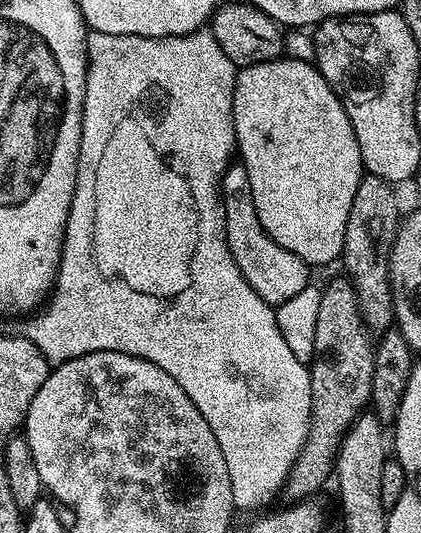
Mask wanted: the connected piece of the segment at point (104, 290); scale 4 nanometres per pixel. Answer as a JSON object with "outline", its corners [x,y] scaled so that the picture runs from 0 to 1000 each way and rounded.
{"outline":[[[489,51],[468,54],[463,62],[416,69],[207,60],[204,169],[195,195],[185,326],[157,420],[157,445],[147,452],[138,525],[97,585],[64,600],[74,602],[57,617],[57,630],[86,644],[86,651],[95,651],[105,674],[124,689],[147,685],[162,674],[209,666],[219,659],[285,659],[352,681],[371,681],[380,696],[399,696],[399,704],[409,704],[409,711],[418,711],[418,719],[437,726],[437,741],[447,741],[447,749],[466,756],[475,779],[494,786],[494,801],[504,801],[504,816],[513,816],[513,831],[523,831],[523,846],[532,846],[532,869],[542,876],[542,899],[551,906],[551,936],[558,949],[575,957],[622,946],[658,917],[663,923],[672,916],[736,807],[741,726],[732,687],[713,681],[713,674],[703,674],[703,666],[684,659],[684,644],[675,644],[675,629],[651,589],[653,574],[627,568],[627,561],[618,561],[618,553],[599,546],[589,523],[580,523],[570,501],[561,501],[551,471],[542,471],[527,394],[527,330],[546,315],[561,287],[551,223],[558,143],[561,126],[537,109],[523,81],[513,81]]]}

